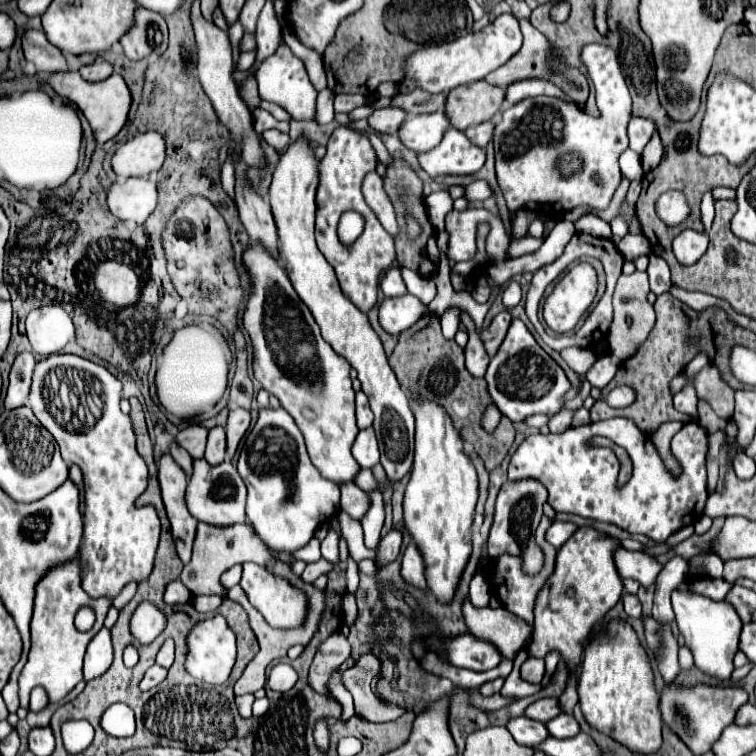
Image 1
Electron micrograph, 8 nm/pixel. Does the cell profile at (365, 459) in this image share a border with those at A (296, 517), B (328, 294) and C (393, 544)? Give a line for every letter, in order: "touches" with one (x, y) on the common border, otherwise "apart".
A: apart
B: touches (377, 443)
C: apart

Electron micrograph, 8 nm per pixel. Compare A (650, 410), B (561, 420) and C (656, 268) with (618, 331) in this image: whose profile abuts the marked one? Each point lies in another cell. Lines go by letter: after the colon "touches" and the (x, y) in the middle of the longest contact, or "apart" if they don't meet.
A: touches (647, 336)
B: apart
C: touches (648, 280)

